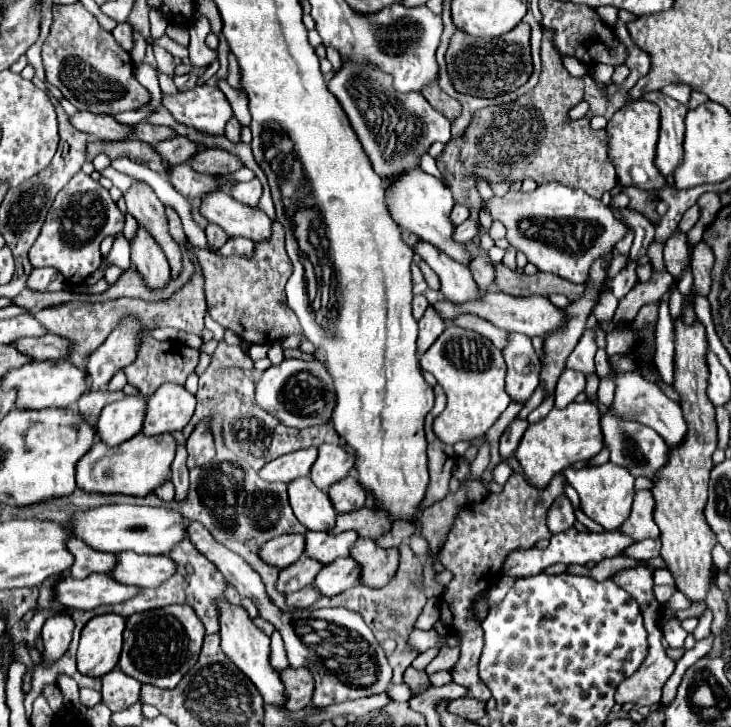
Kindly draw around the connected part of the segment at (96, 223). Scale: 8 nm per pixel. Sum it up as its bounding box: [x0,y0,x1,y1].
[30,173,124,285]

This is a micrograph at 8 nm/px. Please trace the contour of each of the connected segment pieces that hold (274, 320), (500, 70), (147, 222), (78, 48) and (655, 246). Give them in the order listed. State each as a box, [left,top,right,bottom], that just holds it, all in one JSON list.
[[196,223,302,345],[446,21,532,99],[124,181,182,275],[42,1,150,115],[646,241,666,273]]

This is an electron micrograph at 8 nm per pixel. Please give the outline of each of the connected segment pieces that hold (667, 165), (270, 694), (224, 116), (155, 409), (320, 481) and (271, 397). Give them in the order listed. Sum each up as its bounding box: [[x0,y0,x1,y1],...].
[[644,91,688,175],[220,601,286,709],[162,87,232,135],[144,383,196,435],[310,445,354,491],[256,359,334,429]]

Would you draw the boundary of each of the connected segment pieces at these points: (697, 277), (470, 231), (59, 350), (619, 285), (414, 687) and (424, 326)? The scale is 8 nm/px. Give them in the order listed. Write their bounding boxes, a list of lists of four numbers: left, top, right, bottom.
[[690,241,714,295],[454,219,476,243],[14,335,70,361],[610,261,636,301],[404,667,432,695],[418,305,446,353]]

